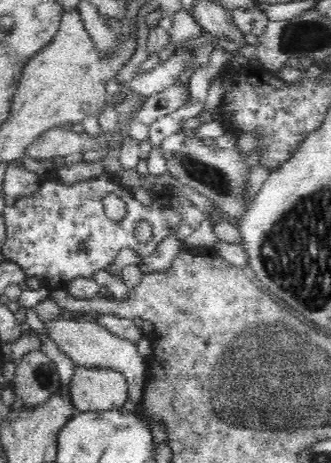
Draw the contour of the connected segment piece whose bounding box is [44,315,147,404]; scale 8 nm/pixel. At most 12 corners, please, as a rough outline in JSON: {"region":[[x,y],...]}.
{"region":[[85,318],[44,322],[74,362],[120,372],[140,402],[147,360],[137,344]]}

